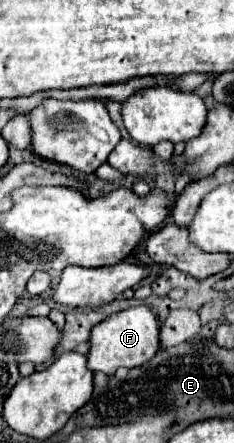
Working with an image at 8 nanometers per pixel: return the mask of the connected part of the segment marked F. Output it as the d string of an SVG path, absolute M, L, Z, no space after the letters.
M140 304L134 308L120 310L108 318L104 318L100 324L96 324L90 332L90 352L88 352L88 368L92 372L104 372L114 374L120 366L124 368L136 368L148 362L160 348L158 342L158 330L160 322L154 316L154 312Z

